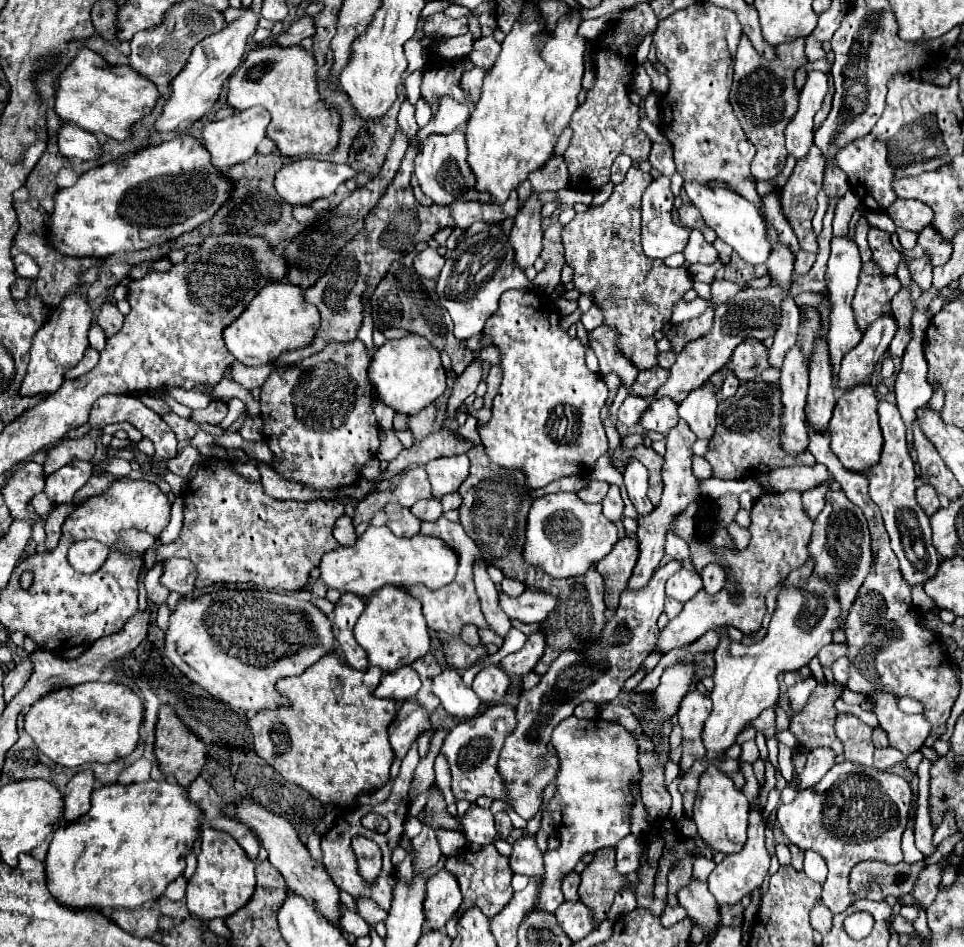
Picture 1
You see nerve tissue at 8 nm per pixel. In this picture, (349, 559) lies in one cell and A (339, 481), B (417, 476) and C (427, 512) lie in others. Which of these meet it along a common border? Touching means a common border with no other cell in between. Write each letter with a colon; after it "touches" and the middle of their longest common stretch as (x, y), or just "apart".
A: apart
B: touches (400, 503)
C: touches (415, 515)

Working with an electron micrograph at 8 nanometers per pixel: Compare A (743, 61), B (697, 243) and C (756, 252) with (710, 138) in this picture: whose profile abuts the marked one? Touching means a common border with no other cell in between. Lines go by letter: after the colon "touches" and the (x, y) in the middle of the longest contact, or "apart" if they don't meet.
A: touches (736, 116)
B: apart
C: touches (761, 216)

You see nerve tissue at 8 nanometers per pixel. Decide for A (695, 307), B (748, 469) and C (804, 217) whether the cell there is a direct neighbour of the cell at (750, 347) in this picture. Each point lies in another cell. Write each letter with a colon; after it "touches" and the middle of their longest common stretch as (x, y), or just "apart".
A: apart
B: touches (749, 380)
C: apart

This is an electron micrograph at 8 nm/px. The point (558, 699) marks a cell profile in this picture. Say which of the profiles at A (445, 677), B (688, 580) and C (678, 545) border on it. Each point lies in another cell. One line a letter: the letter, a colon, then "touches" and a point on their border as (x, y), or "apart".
A: apart
B: touches (667, 579)
C: touches (677, 561)

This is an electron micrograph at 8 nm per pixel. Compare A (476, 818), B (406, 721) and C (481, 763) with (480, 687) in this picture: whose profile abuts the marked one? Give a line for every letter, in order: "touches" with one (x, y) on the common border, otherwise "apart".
A: apart
B: apart
C: touches (494, 703)

